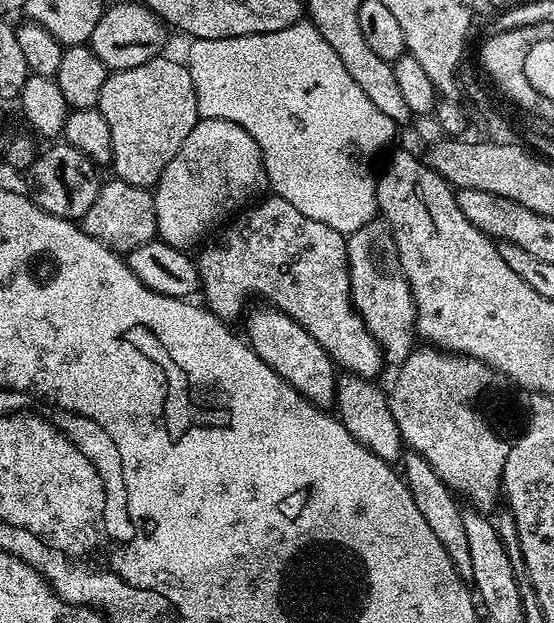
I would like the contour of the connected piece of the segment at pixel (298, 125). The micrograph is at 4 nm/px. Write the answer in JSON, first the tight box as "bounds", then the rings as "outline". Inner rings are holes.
{"bounds":[184,18,396,234],"outline":[[[303,18],[275,32],[236,38],[191,39],[189,43],[184,63],[196,86],[199,117],[236,122],[252,134],[256,146],[260,146],[266,179],[269,187],[274,187],[271,188],[273,195],[292,202],[300,214],[308,214],[308,218],[316,218],[316,222],[324,222],[324,226],[332,226],[332,230],[343,234],[360,230],[360,226],[375,219],[378,212],[374,189],[376,172],[370,169],[370,163],[393,138],[396,125],[369,100],[360,86],[356,86],[336,50],[324,42],[320,30],[316,30],[309,19]]]}

